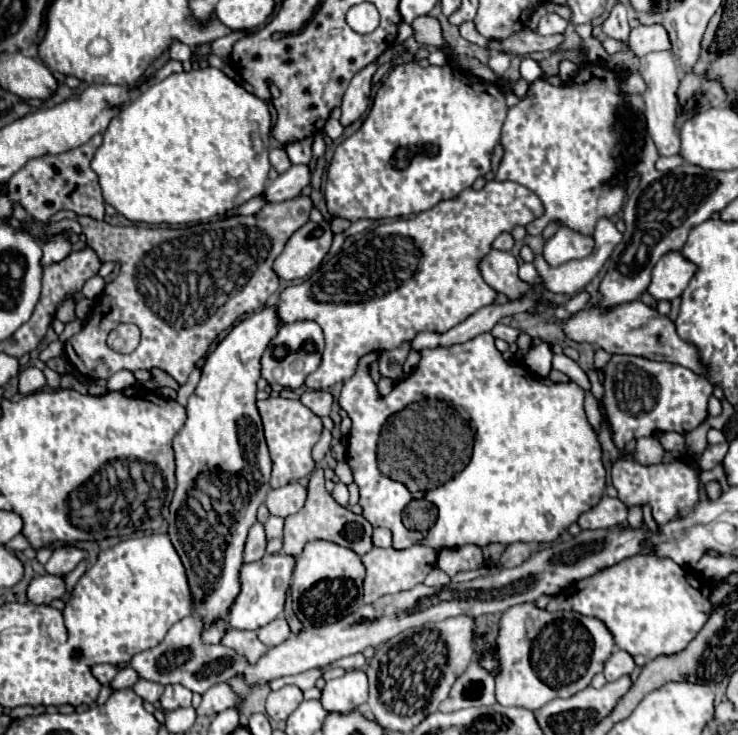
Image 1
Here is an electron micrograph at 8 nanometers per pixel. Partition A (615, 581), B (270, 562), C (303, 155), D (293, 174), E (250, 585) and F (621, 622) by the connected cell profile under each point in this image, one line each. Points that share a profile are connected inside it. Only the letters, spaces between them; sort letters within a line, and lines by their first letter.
A F
B E
C
D

